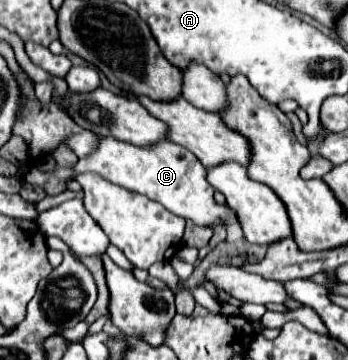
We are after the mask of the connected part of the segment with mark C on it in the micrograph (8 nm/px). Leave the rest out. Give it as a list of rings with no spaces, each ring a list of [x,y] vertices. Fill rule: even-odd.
[[[102,137],[96,149],[78,161],[76,173],[84,171],[102,173],[104,179],[134,193],[142,193],[152,201],[162,203],[170,213],[192,219],[196,225],[214,225],[216,219],[230,219],[236,223],[236,215],[214,201],[214,189],[208,185],[206,169],[200,165],[196,155],[166,139],[154,145],[136,147],[130,143],[120,143],[114,137]]]

